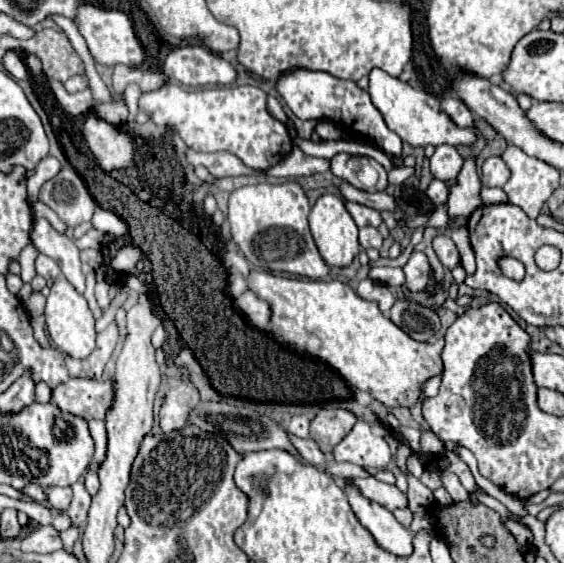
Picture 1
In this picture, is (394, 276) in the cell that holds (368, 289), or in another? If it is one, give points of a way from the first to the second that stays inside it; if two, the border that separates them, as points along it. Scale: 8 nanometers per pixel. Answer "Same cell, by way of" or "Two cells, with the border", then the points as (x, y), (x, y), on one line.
Two cells, with the border (366, 275), (373, 279), (373, 281), (384, 283), (385, 285), (390, 286), (393, 290)

